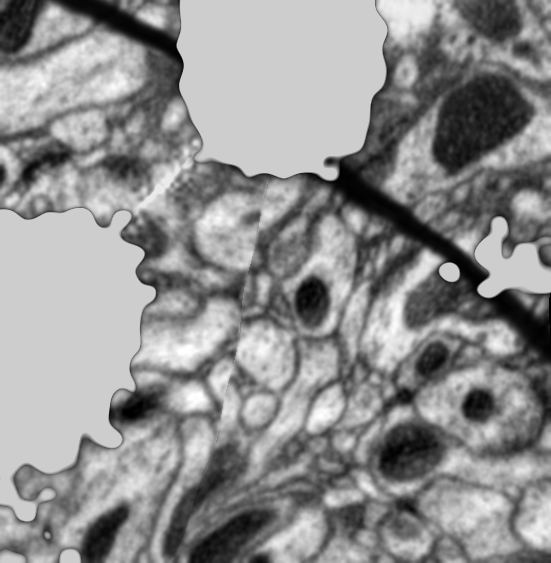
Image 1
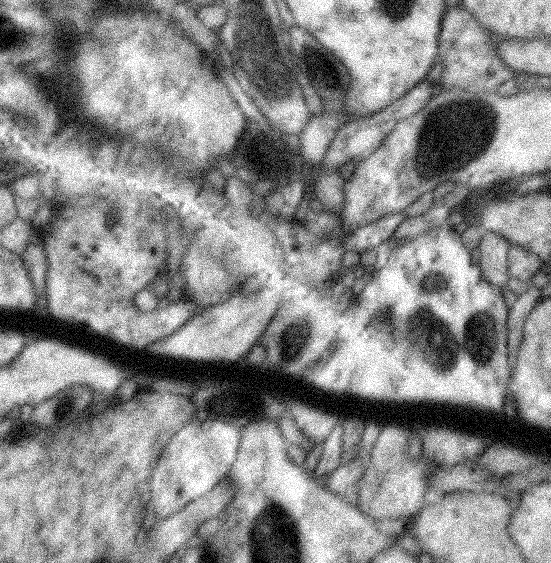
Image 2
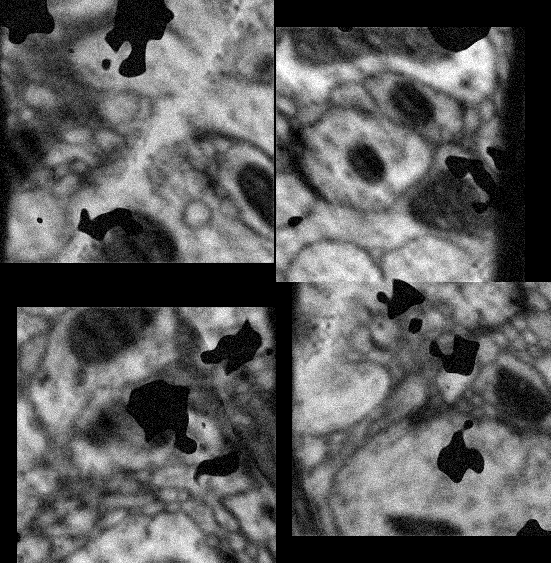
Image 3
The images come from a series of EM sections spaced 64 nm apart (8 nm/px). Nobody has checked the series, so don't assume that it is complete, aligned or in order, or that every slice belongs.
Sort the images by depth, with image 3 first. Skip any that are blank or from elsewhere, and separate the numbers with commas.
3, 1, 2

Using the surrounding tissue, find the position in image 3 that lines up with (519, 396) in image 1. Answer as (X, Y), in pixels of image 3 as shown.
(319, 156)

